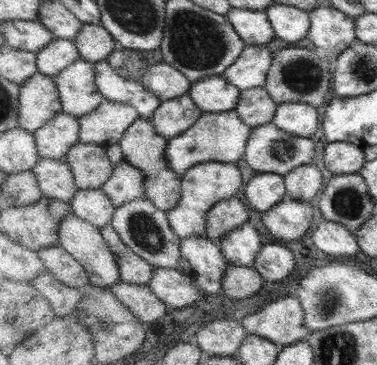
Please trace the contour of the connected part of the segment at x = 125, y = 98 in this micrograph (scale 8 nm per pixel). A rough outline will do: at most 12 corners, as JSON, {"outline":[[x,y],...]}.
{"outline":[[95,64],[95,86],[105,99],[134,106],[143,120],[162,103],[141,81]]}

